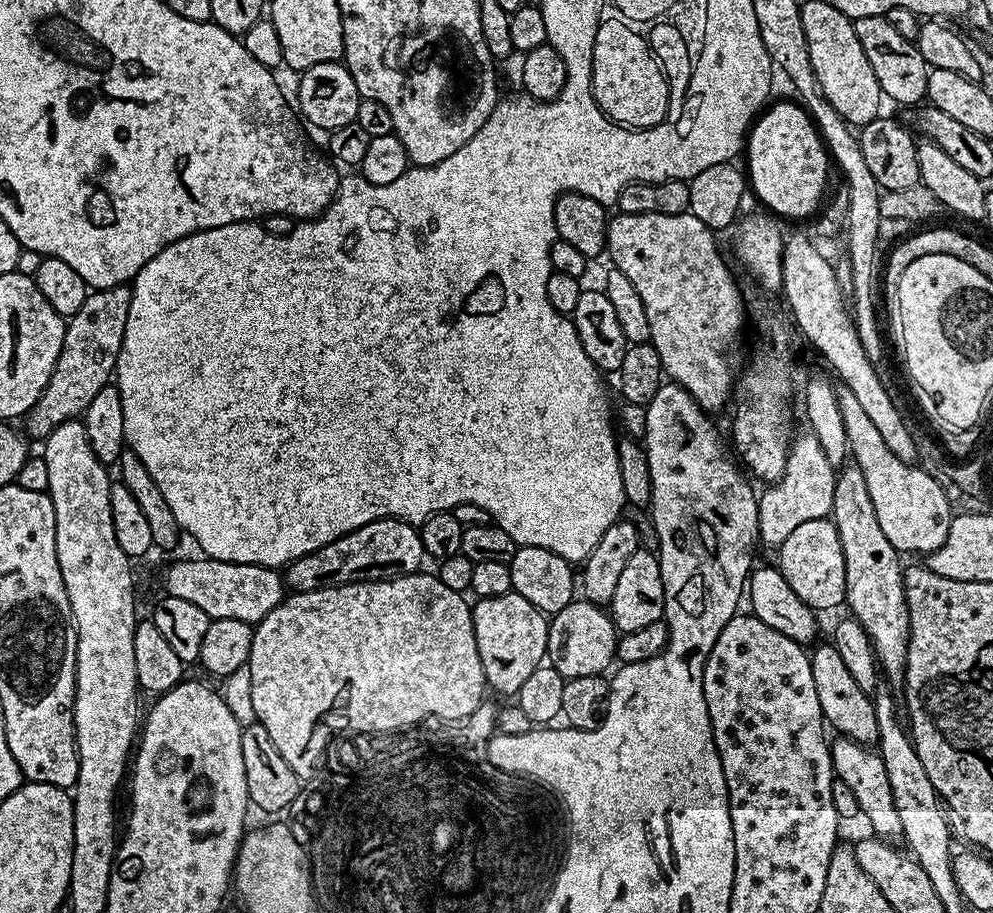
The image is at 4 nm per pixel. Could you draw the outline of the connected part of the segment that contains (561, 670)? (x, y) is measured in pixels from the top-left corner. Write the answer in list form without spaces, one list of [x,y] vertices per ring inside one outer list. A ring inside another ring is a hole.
[[[583,598],[573,599],[570,606],[566,606],[561,612],[555,613],[548,622],[548,655],[547,663],[552,665],[558,674],[562,674],[565,680],[582,678],[583,676],[599,676],[607,673],[613,667],[616,660],[616,642],[618,633],[616,625],[612,623],[611,615],[601,605],[591,604]]]

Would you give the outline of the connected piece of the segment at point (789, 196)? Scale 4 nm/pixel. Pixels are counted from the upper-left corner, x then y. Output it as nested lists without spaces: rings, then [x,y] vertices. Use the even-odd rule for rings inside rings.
[[[775,103],[753,123],[746,137],[746,156],[748,152],[746,176],[750,181],[751,191],[753,188],[753,190],[756,191],[757,198],[760,199],[766,207],[773,208],[778,215],[810,215],[809,217],[811,217],[813,213],[821,207],[822,201],[825,199],[824,187],[828,184],[828,164],[830,166],[830,156],[826,151],[825,143],[817,131],[816,125],[813,123],[813,119],[799,103],[796,103],[797,105],[774,104]]]

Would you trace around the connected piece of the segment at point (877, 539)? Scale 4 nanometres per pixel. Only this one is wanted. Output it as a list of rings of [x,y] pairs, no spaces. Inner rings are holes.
[[[848,462],[836,473],[834,486],[834,502],[830,515],[833,526],[838,530],[838,538],[842,542],[842,558],[846,558],[846,608],[860,623],[862,630],[872,643],[879,671],[896,686],[903,685],[904,667],[906,666],[906,650],[908,649],[908,607],[904,593],[904,568],[900,560],[901,553],[890,546],[890,538],[882,534],[882,526],[878,522],[878,514],[874,514],[874,501],[870,499],[870,490],[866,487],[866,478],[856,463]]]

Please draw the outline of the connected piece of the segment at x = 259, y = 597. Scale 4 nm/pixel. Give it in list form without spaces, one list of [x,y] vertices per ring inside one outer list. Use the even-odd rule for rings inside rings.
[[[176,560],[164,572],[164,592],[174,598],[183,598],[185,602],[194,602],[194,606],[206,610],[206,614],[212,620],[222,618],[234,618],[238,622],[246,622],[250,625],[259,624],[274,606],[278,606],[284,601],[286,595],[286,585],[284,577],[277,569],[263,568],[257,564],[239,564],[238,562],[222,562],[221,560]]]

